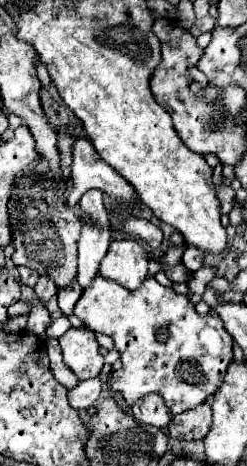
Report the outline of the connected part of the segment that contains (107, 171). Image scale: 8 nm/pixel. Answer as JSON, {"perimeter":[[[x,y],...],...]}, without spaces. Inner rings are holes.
{"perimeter":[[[74,137],[72,155],[74,155],[74,163],[72,163],[74,189],[70,189],[70,193],[68,193],[66,207],[76,211],[80,195],[92,187],[98,187],[106,195],[120,199],[122,203],[126,203],[124,207],[132,207],[132,203],[134,203],[132,185],[122,175],[118,175],[108,163],[104,163],[100,159],[100,155],[96,153],[96,149],[92,147],[92,143],[88,139]]]}

